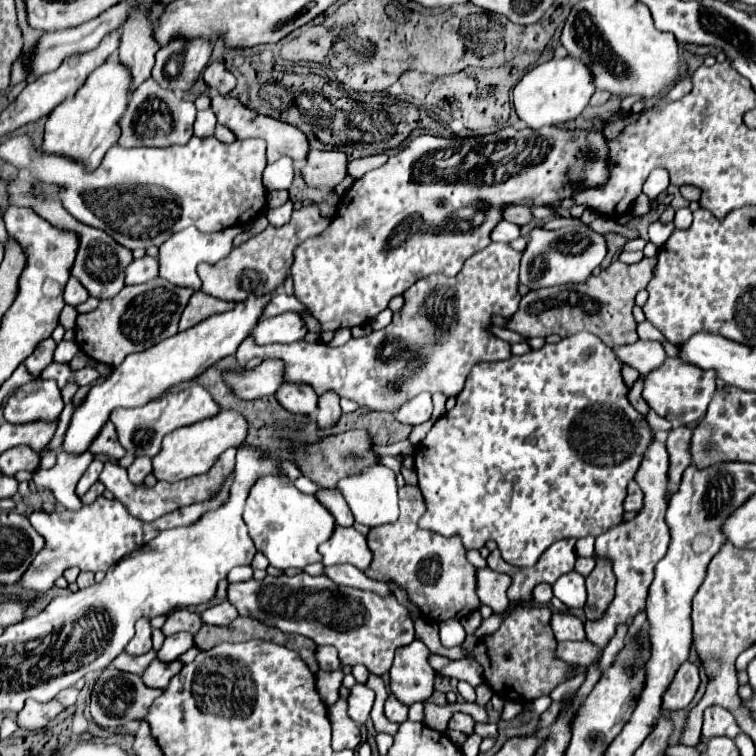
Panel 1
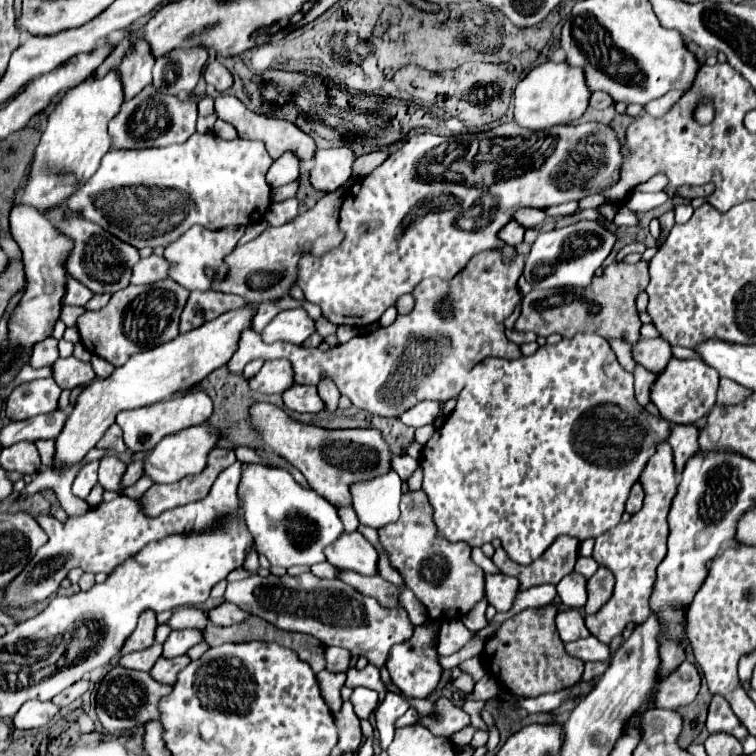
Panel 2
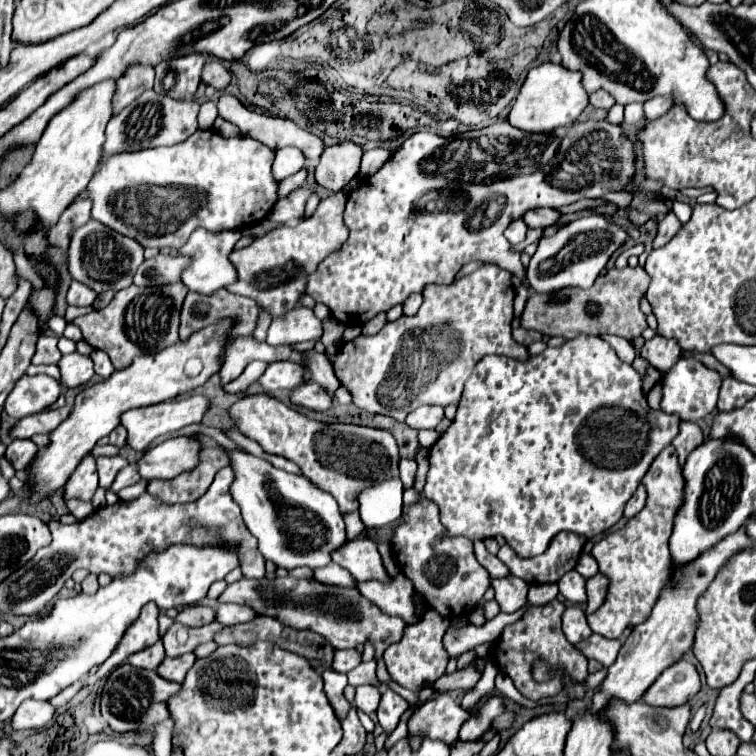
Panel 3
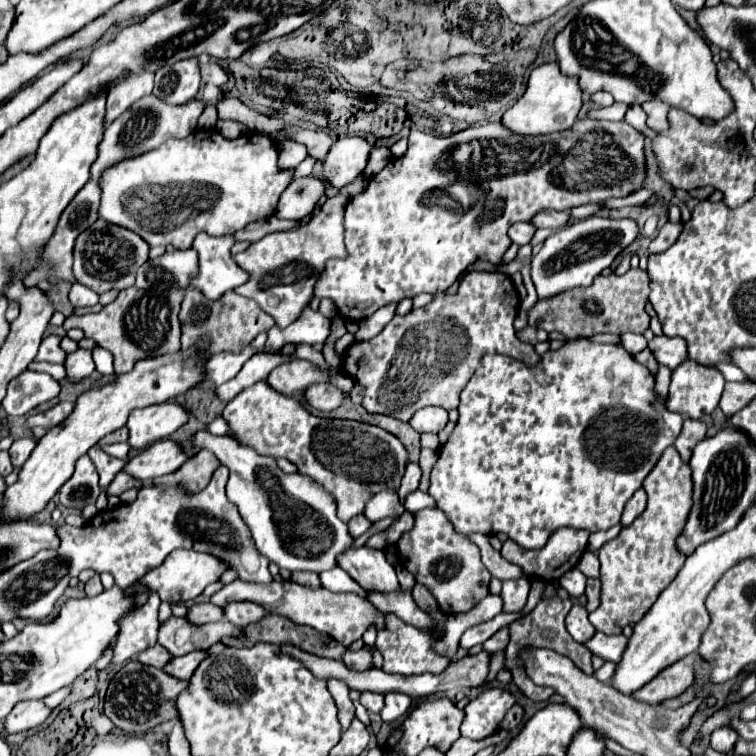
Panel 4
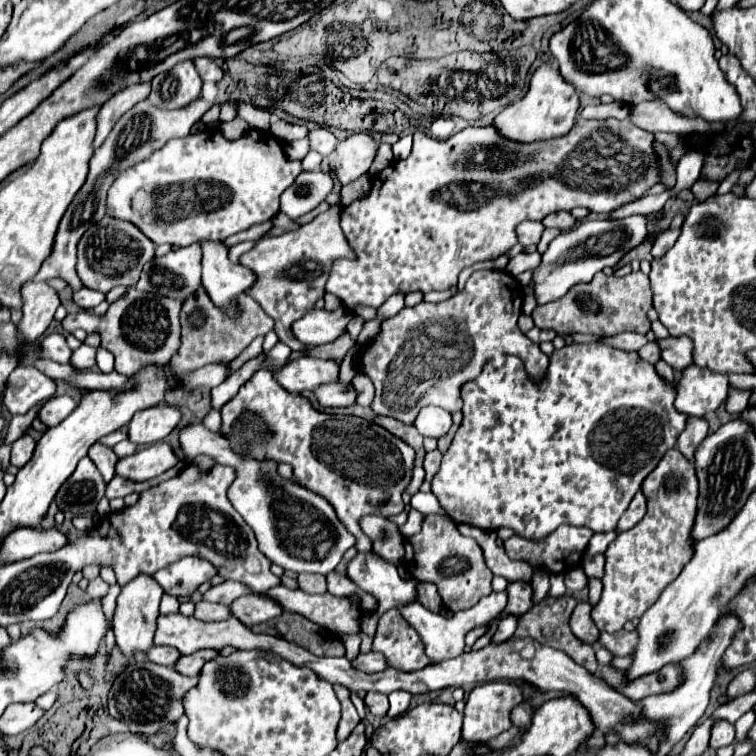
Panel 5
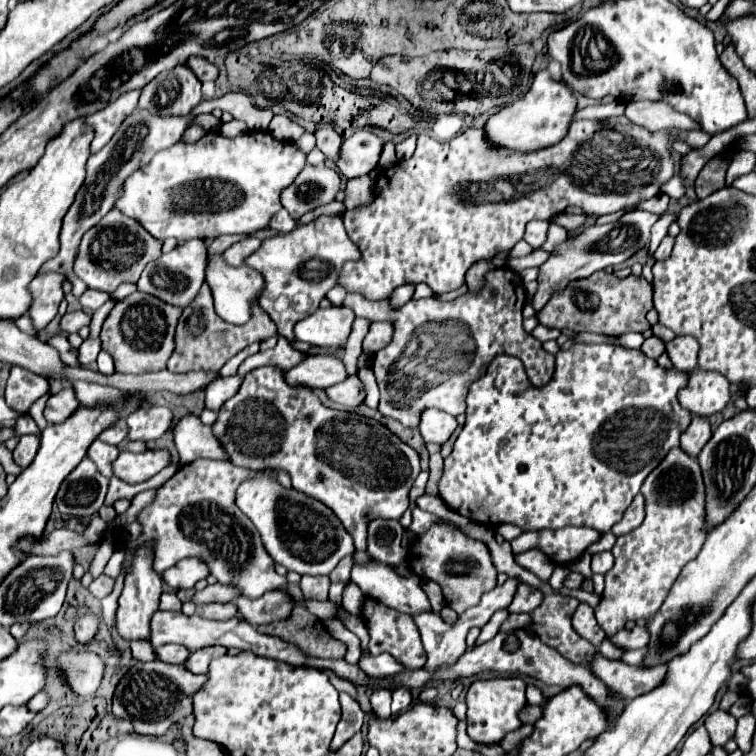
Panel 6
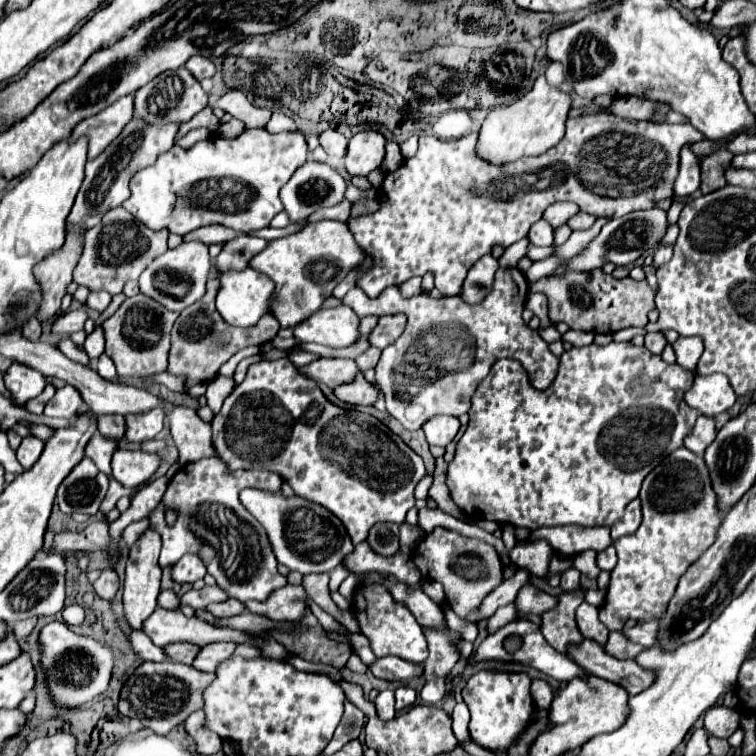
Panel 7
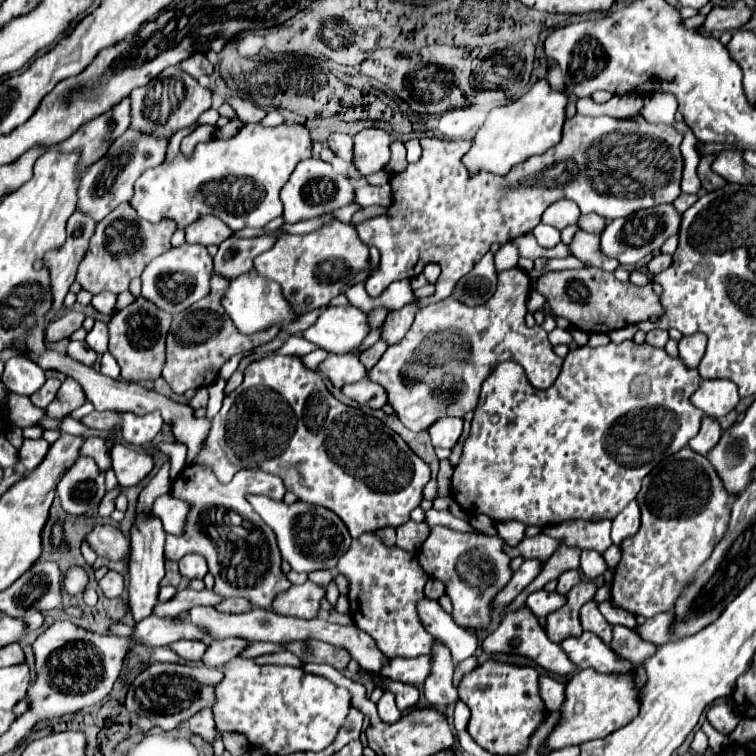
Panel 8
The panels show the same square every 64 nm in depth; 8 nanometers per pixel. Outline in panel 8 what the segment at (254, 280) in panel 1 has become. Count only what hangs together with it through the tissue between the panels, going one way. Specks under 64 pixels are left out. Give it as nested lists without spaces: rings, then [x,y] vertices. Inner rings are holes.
[[[338,220],[302,236],[280,236],[268,252],[254,260],[254,270],[260,272],[260,276],[276,280],[282,286],[282,294],[296,316],[326,306],[340,294],[340,288],[366,266],[368,246],[356,236],[352,224],[342,224]]]

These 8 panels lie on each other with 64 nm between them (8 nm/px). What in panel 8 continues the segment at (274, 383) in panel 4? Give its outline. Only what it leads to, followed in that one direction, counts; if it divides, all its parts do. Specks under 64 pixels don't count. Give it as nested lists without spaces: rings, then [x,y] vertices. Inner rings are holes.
[[[328,354],[328,358],[316,370],[336,388],[342,388],[368,376],[368,370],[362,366],[358,356],[352,354]]]

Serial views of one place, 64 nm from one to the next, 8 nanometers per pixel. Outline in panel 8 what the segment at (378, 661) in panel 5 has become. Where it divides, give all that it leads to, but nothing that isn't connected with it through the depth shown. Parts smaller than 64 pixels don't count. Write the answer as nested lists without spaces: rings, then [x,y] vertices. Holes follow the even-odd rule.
[[[430,656],[420,658],[390,658],[382,668],[380,676],[394,682],[422,684],[430,672]]]

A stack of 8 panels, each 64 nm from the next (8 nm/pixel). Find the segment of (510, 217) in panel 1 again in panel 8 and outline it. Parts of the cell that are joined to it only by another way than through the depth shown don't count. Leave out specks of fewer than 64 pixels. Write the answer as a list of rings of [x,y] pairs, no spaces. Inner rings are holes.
[[[584,214],[578,218],[576,226],[582,228],[584,232],[602,232],[606,226],[606,220],[602,216],[596,216],[596,214]]]

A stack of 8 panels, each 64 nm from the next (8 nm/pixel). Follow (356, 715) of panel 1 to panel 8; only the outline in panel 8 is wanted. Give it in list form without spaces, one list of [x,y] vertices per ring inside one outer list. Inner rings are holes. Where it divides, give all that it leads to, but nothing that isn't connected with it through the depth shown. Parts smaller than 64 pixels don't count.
[[[384,692],[384,696],[380,698],[380,702],[378,702],[378,716],[380,716],[384,722],[388,722],[388,724],[396,722],[396,720],[402,716],[400,710],[396,708],[396,702],[394,702],[392,692]]]

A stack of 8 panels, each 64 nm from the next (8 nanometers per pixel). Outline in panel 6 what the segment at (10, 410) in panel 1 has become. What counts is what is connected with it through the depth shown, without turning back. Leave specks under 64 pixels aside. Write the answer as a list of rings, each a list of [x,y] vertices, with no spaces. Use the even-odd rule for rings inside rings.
[[[12,366],[6,384],[6,404],[16,412],[28,412],[30,406],[50,392],[50,382],[44,376],[28,372],[20,366]]]

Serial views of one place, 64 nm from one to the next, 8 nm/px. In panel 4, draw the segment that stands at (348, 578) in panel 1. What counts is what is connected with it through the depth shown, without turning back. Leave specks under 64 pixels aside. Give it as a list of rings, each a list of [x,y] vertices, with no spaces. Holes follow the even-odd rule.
[[[398,568],[398,582],[400,590],[396,592],[378,592],[372,590],[368,592],[368,600],[382,612],[382,614],[394,614],[402,622],[416,626],[416,628],[432,628],[432,620],[428,612],[420,610],[412,598],[412,588],[414,588],[414,576],[404,572],[404,568]]]

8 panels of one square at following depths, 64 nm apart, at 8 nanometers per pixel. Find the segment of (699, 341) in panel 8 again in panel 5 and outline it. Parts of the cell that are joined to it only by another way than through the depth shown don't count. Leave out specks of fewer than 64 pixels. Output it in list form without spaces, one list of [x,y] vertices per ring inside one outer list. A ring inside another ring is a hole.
[[[684,336],[678,338],[664,338],[664,340],[656,340],[660,346],[660,358],[670,364],[676,372],[680,372],[680,368],[684,368],[684,364],[692,364],[692,342]]]

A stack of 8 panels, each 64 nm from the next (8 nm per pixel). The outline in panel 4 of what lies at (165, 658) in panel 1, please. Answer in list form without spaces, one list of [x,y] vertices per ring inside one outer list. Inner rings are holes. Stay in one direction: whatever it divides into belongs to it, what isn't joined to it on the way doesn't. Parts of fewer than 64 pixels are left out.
[[[170,618],[160,626],[158,642],[172,656],[184,656],[194,650],[206,650],[212,644],[218,644],[224,636],[240,636],[240,628],[236,628],[234,624],[228,624],[228,620],[194,626],[194,624],[188,624],[188,620]]]

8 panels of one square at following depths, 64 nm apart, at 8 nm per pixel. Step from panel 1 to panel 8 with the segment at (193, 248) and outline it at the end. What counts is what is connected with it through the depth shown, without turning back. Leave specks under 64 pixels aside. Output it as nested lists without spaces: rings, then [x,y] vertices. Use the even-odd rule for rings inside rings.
[[[246,272],[242,276],[230,278],[228,280],[230,286],[224,292],[220,304],[224,308],[224,312],[228,314],[228,318],[234,322],[234,326],[244,332],[244,334],[252,334],[258,330],[268,328],[268,324],[280,324],[286,326],[294,320],[298,320],[298,316],[292,312],[292,306],[284,300],[282,292],[280,292],[280,284],[262,278],[256,272]]]

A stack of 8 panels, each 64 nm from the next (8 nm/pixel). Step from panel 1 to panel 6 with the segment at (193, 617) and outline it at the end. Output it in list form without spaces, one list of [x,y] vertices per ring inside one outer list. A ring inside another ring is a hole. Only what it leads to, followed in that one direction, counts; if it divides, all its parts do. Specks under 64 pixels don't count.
[[[232,602],[228,604],[204,604],[200,608],[200,616],[208,620],[228,620],[236,616],[236,606]]]

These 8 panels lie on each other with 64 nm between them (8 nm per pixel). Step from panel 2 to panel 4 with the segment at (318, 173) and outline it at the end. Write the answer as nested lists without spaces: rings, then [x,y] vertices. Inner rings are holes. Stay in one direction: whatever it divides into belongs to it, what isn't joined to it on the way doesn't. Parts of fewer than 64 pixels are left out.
[[[346,136],[332,144],[328,156],[322,162],[324,180],[334,188],[344,188],[356,176],[362,174],[368,162],[372,146],[360,136]]]

